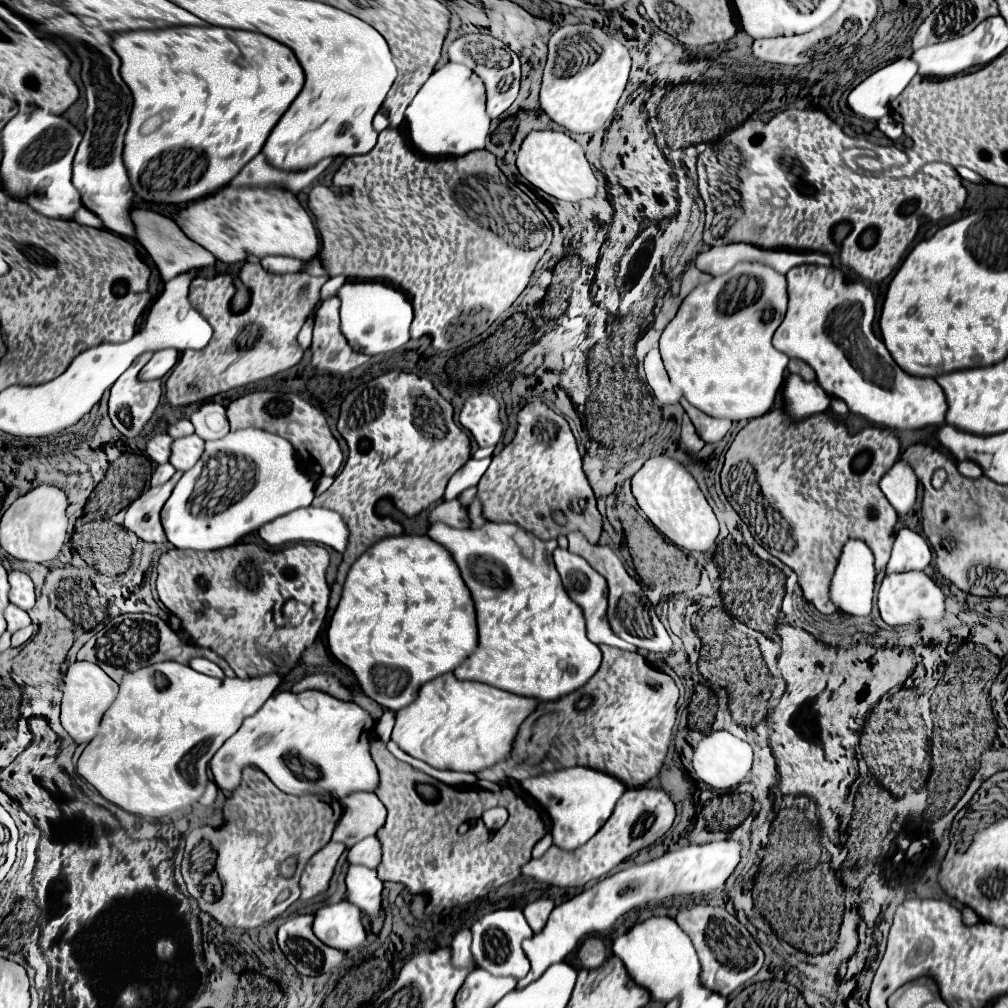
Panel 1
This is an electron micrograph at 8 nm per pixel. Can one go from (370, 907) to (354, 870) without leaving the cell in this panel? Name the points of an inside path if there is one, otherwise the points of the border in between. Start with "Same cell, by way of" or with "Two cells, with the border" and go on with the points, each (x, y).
Same cell, by way of (361, 889)

